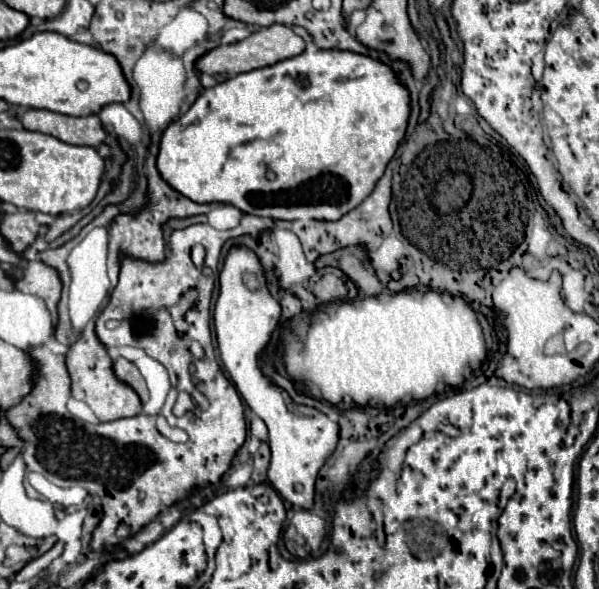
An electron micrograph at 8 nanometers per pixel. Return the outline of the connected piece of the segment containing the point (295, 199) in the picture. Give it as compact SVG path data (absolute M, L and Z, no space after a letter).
M307 45L307 49L297 57L279 61L269 67L253 69L249 73L239 73L233 79L217 83L213 89L201 91L201 95L195 99L189 111L183 113L179 119L175 119L163 131L161 143L159 143L159 155L157 155L157 171L169 187L173 187L183 197L195 203L229 203L241 209L243 213L271 217L271 219L293 221L293 219L313 217L313 219L335 221L343 217L347 211L355 209L373 191L377 179L383 175L387 163L397 151L399 141L405 135L407 119L409 119L409 91L397 83L395 73L387 65L371 57L355 55L349 51L323 51L313 45Z

